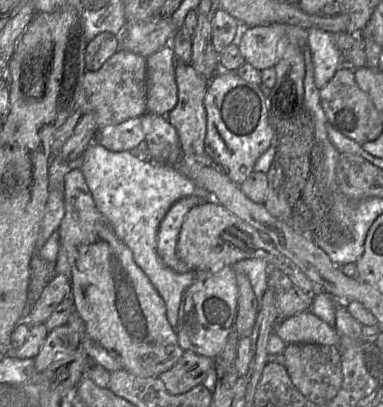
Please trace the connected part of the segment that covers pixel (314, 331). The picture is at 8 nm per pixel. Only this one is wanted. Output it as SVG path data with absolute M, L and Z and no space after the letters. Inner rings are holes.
M310 311L282 320L274 332L287 344L339 345L336 328L328 325Z

